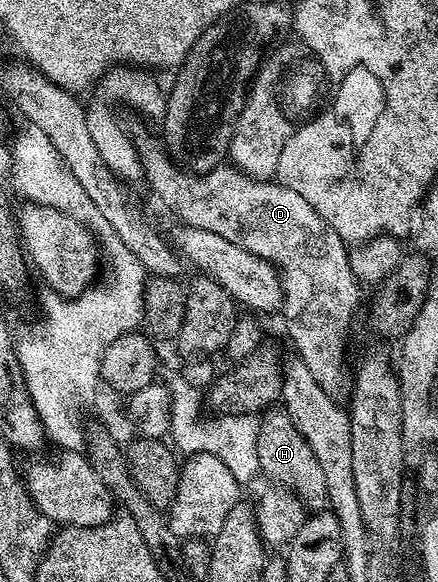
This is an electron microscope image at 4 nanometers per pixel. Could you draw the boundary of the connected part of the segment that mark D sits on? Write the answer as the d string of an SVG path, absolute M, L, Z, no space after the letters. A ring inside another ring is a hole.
M155 135L138 136L137 139L139 159L143 163L143 179L151 186L152 193L173 214L179 215L180 224L209 229L209 233L217 233L217 237L225 237L233 241L233 245L241 245L241 249L268 259L279 268L283 280L281 316L287 322L287 335L295 346L294 354L309 367L325 393L334 397L346 396L352 386L353 375L350 370L347 372L347 367L343 364L343 338L346 337L347 330L351 327L351 318L359 307L361 290L361 284L351 268L348 244L315 212L313 205L309 205L309 201L301 197L301 193L293 193L293 189L289 189L284 183L253 179L234 165L220 165L212 171L192 173L171 158L160 136Z

